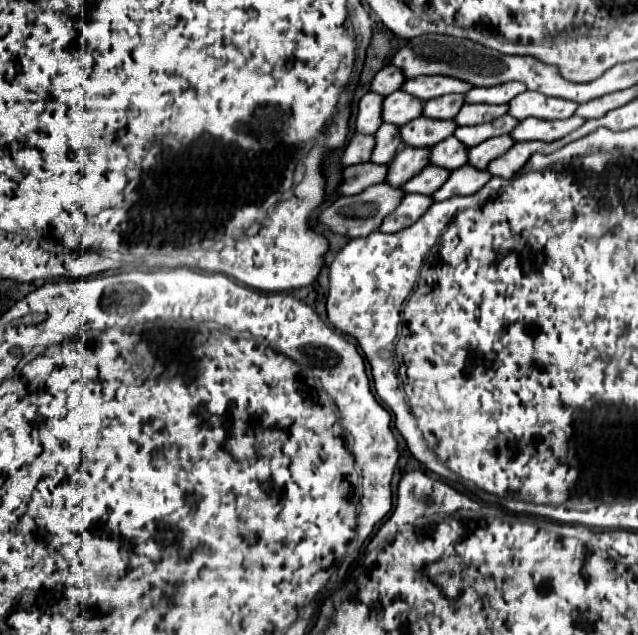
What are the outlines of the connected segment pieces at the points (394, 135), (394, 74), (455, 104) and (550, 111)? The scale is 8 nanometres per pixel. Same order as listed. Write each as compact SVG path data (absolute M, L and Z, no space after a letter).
M382 123L382 127L376 131L374 137L376 137L376 145L372 149L370 161L378 163L378 165L388 165L402 143L398 137L398 127L394 127L390 123Z
M386 65L384 69L380 69L374 75L374 79L370 83L370 91L386 97L386 95L394 93L402 83L404 83L404 75L394 65Z
M444 95L438 99L430 99L424 103L422 115L430 119L454 119L454 115L464 105L462 95Z
M524 91L518 97L514 97L508 103L514 119L526 119L526 117L538 117L538 119L568 119L574 115L578 103L570 103L566 99L554 99L546 95L538 95L532 91Z

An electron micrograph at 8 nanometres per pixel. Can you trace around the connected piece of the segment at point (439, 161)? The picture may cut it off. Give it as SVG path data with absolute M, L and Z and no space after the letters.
M448 137L430 149L430 163L436 167L454 171L466 165L466 161L468 161L468 149L456 137Z

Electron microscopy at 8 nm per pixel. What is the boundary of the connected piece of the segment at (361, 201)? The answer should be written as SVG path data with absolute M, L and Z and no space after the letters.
M378 183L378 185L372 185L372 187L364 189L362 193L354 195L354 197L340 197L338 201L328 205L320 213L318 221L324 227L328 227L332 233L340 233L340 235L348 235L348 237L366 237L380 227L382 219L396 209L396 205L400 203L402 197L404 197L402 189L394 189L390 185Z

